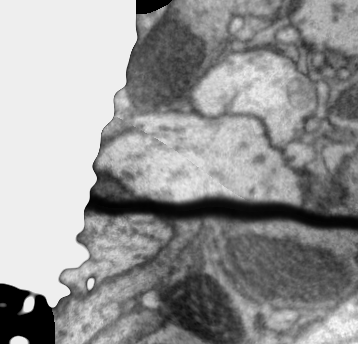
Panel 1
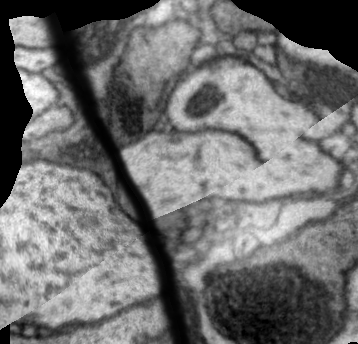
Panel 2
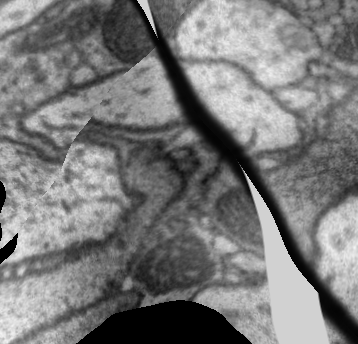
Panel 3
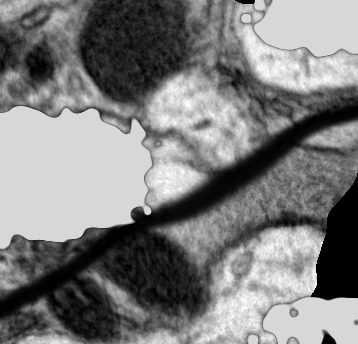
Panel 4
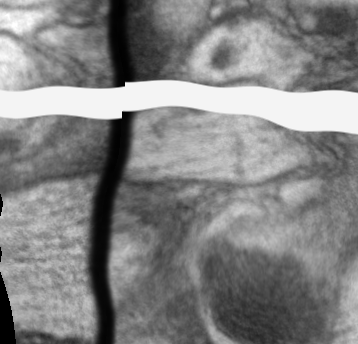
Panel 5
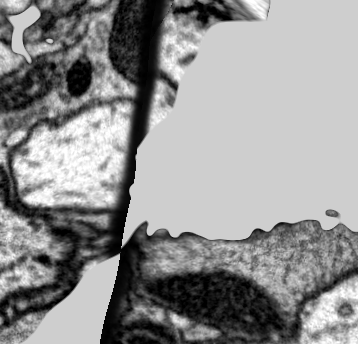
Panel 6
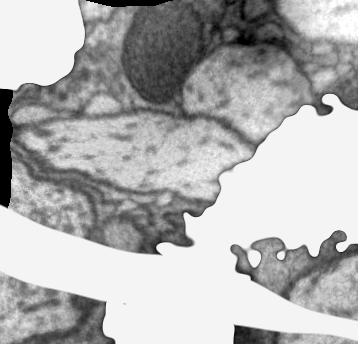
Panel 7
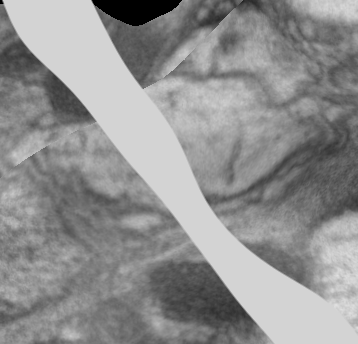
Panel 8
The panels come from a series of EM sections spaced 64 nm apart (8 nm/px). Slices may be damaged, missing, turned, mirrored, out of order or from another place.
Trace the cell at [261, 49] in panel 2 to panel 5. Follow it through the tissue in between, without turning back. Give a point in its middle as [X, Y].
[276, 4]

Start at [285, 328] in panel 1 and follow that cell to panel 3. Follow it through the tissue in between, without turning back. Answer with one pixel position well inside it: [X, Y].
[248, 262]

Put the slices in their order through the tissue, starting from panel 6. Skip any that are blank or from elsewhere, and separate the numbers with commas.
6, 4, 7, 3, 1, 8, 5, 2

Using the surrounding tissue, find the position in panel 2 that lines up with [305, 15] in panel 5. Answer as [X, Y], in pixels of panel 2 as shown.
[293, 75]

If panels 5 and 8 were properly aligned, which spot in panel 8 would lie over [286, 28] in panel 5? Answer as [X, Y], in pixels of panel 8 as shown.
[287, 28]

